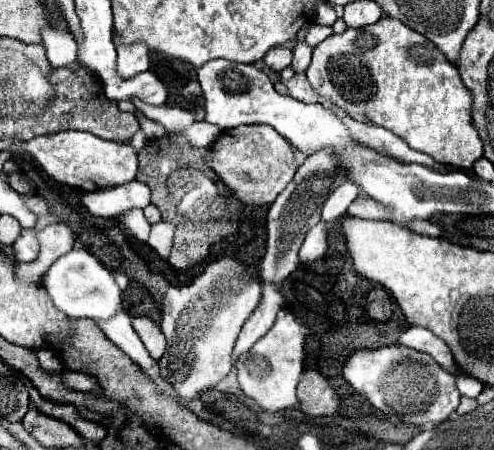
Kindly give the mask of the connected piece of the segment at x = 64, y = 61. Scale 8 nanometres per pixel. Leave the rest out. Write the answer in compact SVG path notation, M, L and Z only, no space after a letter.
M49 26L47 30L41 32L41 36L49 62L59 62L59 66L65 68L73 68L73 66L77 68L77 44L69 30Z

